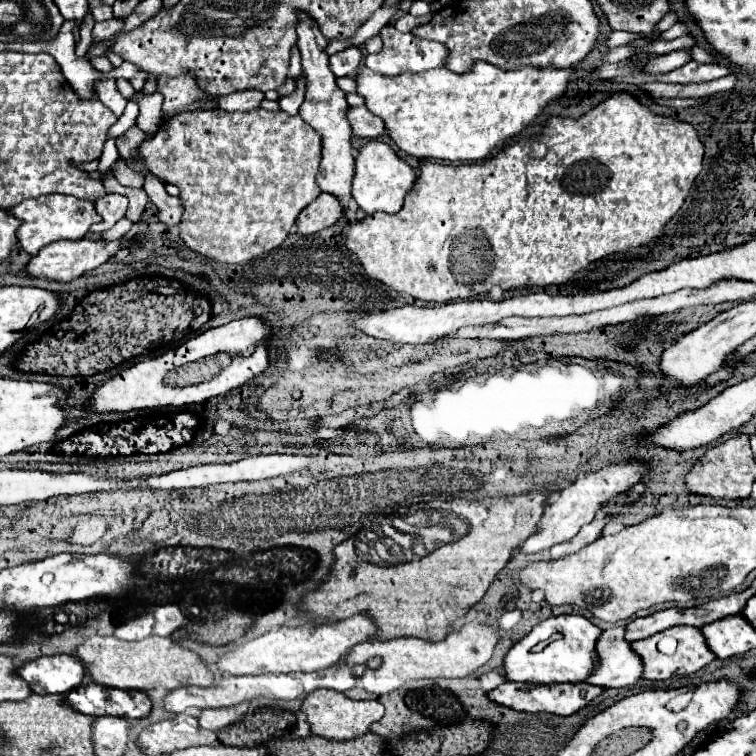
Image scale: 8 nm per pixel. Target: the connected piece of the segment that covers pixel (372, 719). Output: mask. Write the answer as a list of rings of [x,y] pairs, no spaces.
[[[315,690],[315,694],[309,694],[309,698],[303,700],[301,710],[305,712],[307,722],[311,724],[311,732],[331,740],[353,740],[367,734],[369,726],[379,722],[385,712],[381,702],[357,702],[349,700],[343,692],[333,690]]]

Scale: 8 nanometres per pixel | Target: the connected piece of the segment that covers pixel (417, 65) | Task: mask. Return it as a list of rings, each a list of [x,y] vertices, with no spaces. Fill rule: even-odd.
[[[385,26],[381,30],[383,50],[379,54],[369,54],[365,58],[365,66],[379,72],[397,76],[401,72],[421,72],[443,66],[447,58],[447,48],[439,42],[429,42],[415,38],[411,34],[403,34],[393,26]]]

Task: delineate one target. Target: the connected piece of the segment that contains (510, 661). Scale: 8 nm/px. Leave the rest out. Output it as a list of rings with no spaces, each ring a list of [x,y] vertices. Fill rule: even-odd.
[[[563,614],[555,618],[547,618],[541,624],[537,624],[523,640],[519,640],[509,654],[505,656],[505,676],[513,682],[537,682],[537,684],[549,684],[549,682],[583,682],[587,680],[599,666],[597,656],[597,640],[603,634],[603,630],[585,616],[575,614]],[[553,632],[561,632],[563,638],[551,642],[541,652],[531,652],[529,646],[535,646],[539,640],[547,640]]]

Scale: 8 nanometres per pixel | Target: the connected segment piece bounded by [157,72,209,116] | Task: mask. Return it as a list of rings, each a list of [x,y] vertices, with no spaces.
[[[183,72],[181,76],[175,76],[175,78],[159,76],[157,78],[157,92],[161,92],[165,96],[163,110],[169,116],[173,116],[179,108],[209,100],[209,96],[197,86],[191,72]]]

